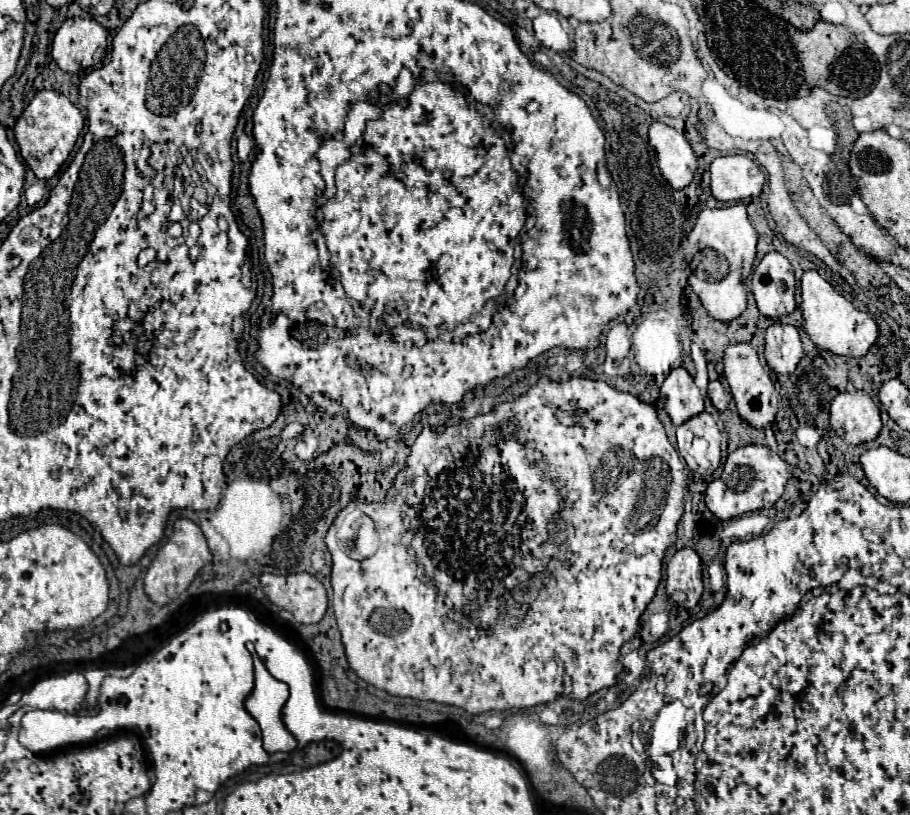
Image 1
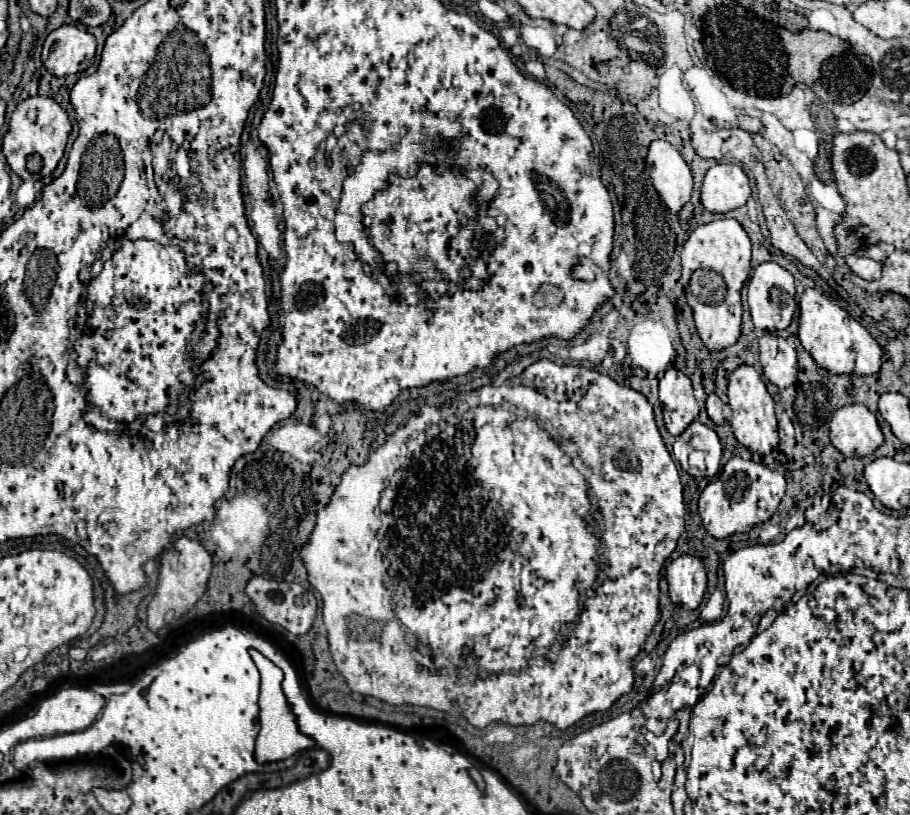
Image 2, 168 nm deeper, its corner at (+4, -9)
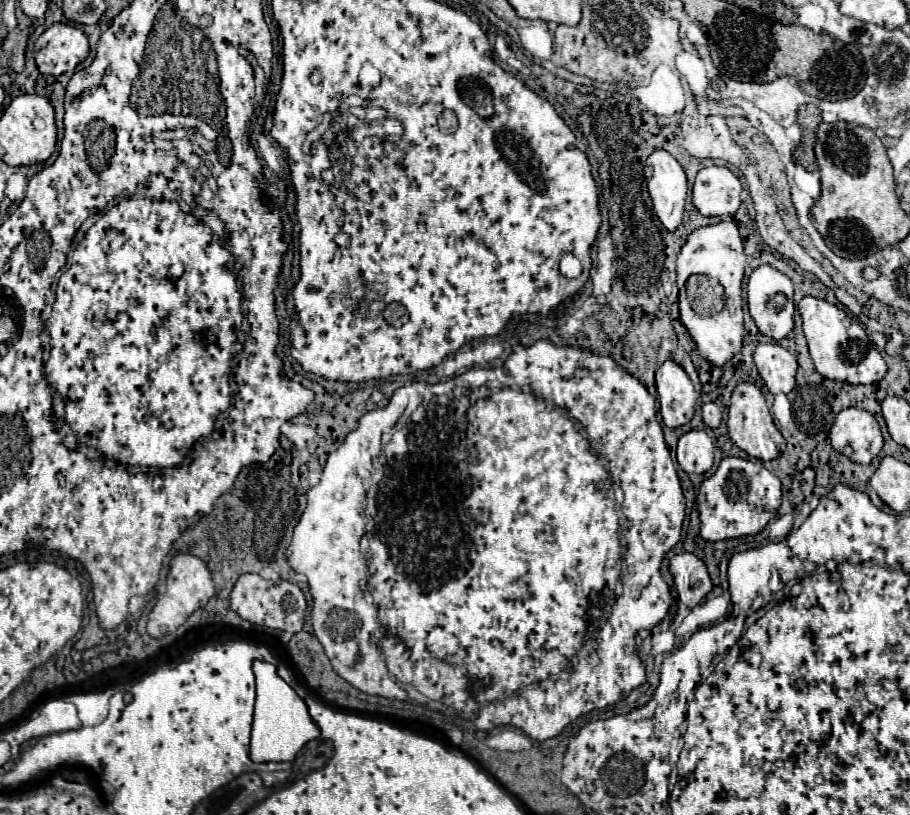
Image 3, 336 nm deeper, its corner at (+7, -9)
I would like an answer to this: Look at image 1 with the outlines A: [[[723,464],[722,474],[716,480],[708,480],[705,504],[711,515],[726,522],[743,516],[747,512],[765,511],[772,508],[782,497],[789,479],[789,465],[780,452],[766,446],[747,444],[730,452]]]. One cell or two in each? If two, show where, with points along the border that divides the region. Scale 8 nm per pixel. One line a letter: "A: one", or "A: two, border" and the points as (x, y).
A: one

